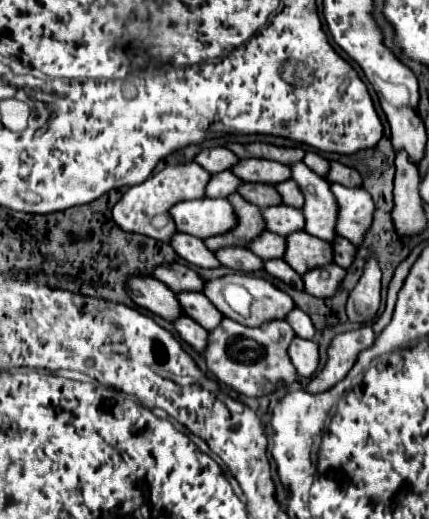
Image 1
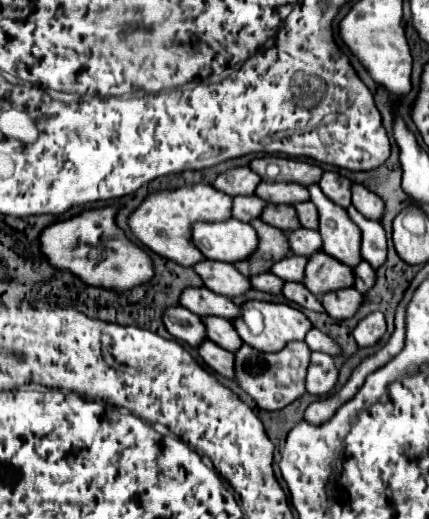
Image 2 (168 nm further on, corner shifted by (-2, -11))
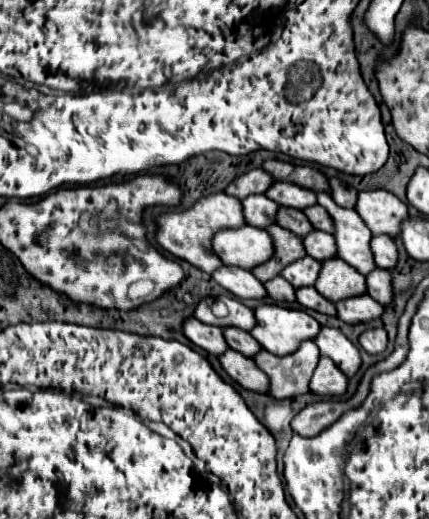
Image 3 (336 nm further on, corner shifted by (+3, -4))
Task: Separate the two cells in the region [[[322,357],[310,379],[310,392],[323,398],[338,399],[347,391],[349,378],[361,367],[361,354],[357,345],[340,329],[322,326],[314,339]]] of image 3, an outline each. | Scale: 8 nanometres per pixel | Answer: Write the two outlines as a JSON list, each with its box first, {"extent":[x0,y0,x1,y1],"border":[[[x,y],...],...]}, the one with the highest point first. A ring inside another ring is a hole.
[{"extent":[314,326,361,378],"border":[[[322,326],[314,339],[323,357],[328,357],[348,378],[354,377],[361,367],[361,354],[357,345],[340,329]]]},{"extent":[310,357,349,399],"border":[[[320,357],[310,379],[310,392],[323,398],[338,399],[347,391],[349,378],[335,365],[332,359]]]}]

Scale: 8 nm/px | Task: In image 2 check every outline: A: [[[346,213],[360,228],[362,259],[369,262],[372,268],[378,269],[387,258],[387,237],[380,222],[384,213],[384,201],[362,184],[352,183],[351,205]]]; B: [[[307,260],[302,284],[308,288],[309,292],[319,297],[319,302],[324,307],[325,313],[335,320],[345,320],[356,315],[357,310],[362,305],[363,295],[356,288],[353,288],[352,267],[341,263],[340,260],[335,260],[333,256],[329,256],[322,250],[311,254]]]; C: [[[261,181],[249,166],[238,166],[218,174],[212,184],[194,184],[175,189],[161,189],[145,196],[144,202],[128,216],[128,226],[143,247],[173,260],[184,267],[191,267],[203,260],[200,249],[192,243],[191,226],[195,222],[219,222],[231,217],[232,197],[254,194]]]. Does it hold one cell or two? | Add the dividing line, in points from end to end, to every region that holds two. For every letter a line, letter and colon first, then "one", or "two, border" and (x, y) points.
A: two, border (351, 205), (363, 215), (379, 221)
B: two, border (352, 287), (348, 286), (325, 291), (318, 296)
C: two, border (210, 185), (221, 191), (231, 197)

